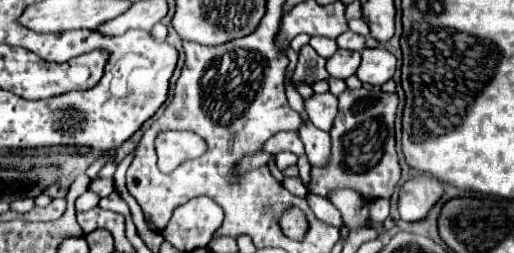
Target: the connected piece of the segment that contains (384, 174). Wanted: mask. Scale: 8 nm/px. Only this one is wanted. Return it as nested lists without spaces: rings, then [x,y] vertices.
[[[380,88],[368,90],[344,90],[340,96],[338,116],[330,130],[332,160],[326,168],[312,168],[310,190],[320,196],[328,196],[334,188],[352,188],[366,200],[390,198],[400,180],[402,166],[396,152],[394,120],[398,110],[398,94],[382,92]]]

